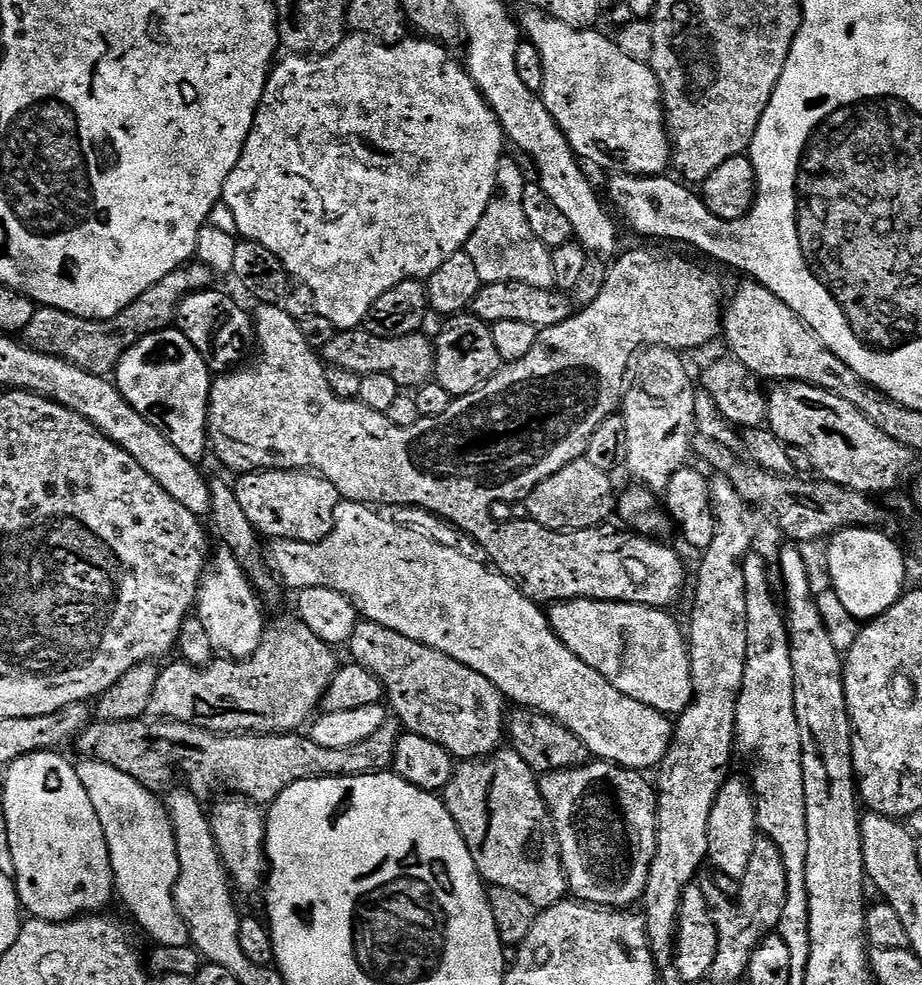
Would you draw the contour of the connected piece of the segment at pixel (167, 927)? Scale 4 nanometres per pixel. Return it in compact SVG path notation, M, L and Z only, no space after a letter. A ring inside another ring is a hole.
M81 759L76 764L76 773L82 786L86 786L86 794L90 794L90 802L94 802L98 822L102 822L118 900L144 927L153 945L162 948L189 947L188 927L182 914L178 914L172 893L176 879L180 877L176 832L172 829L161 797L134 782L130 774L122 774L122 770L114 770L114 766L106 766L106 762Z

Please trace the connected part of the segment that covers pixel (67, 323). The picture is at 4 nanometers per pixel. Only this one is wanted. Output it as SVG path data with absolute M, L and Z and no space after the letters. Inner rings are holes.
M189 262L184 267L166 274L162 282L154 282L146 294L134 298L126 310L114 314L109 320L83 320L69 312L57 308L37 307L34 318L30 318L30 326L22 333L23 343L35 352L57 356L59 360L70 362L82 370L95 376L107 377L115 373L116 366L127 351L144 336L152 335L167 329L176 319L176 305L183 296L191 292L202 292L213 287L214 273L207 265Z

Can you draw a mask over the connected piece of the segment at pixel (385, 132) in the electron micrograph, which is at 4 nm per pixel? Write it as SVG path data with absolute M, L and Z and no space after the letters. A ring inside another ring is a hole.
M359 34L345 35L344 41L336 47L332 52L327 52L324 56L316 56L309 58L304 54L288 54L285 60L281 59L279 63L273 67L268 73L268 81L266 82L266 90L262 94L262 102L256 111L254 118L254 126L250 130L250 134L244 143L242 154L238 158L238 166L234 166L232 173L226 178L226 186L222 197L223 207L228 207L228 212L232 215L232 220L236 223L235 231L239 233L245 240L253 240L262 246L266 246L266 250L270 250L270 254L274 254L286 266L289 277L295 278L299 283L310 286L310 290L314 290L314 298L316 299L316 311L322 314L322 318L330 318L330 322L334 322L337 330L345 328L361 327L366 318L366 314L370 310L370 306L374 306L374 302L378 302L378 298L382 294L386 294L386 290L390 290L394 286L398 286L398 282L403 280L420 280L432 275L434 270L438 270L438 266L442 266L442 262L446 262L454 253L461 251L467 245L470 234L474 234L474 230L478 226L478 222L482 222L482 214L486 214L486 206L492 197L496 194L496 175L498 174L498 166L501 160L505 159L504 144L506 145L506 137L502 126L498 122L498 118L492 113L492 107L484 100L484 95L480 89L476 87L471 76L468 75L465 65L460 64L456 60L448 57L449 49L445 45L437 44L435 40L427 38L405 38L399 44L381 44L379 40L370 36L361 36Z

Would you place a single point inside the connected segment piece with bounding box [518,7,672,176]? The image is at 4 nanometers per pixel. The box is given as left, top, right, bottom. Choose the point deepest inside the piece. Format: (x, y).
(608, 107)

